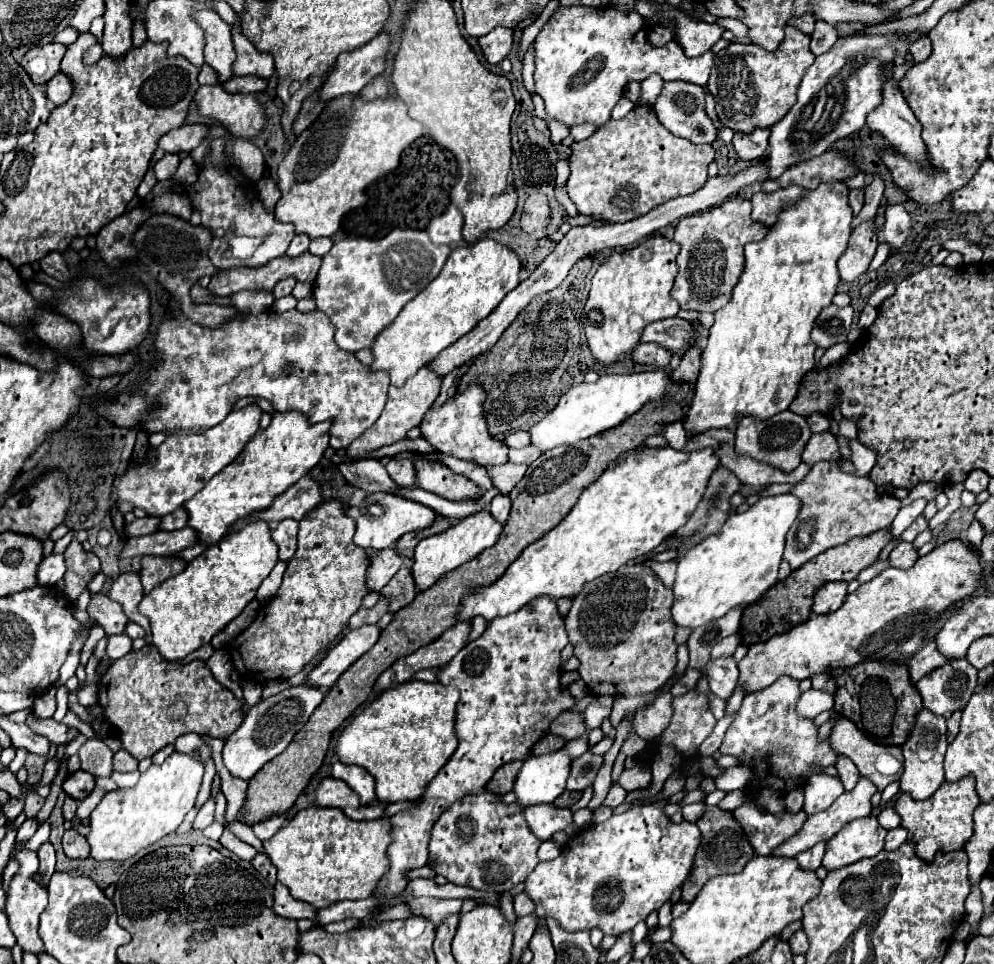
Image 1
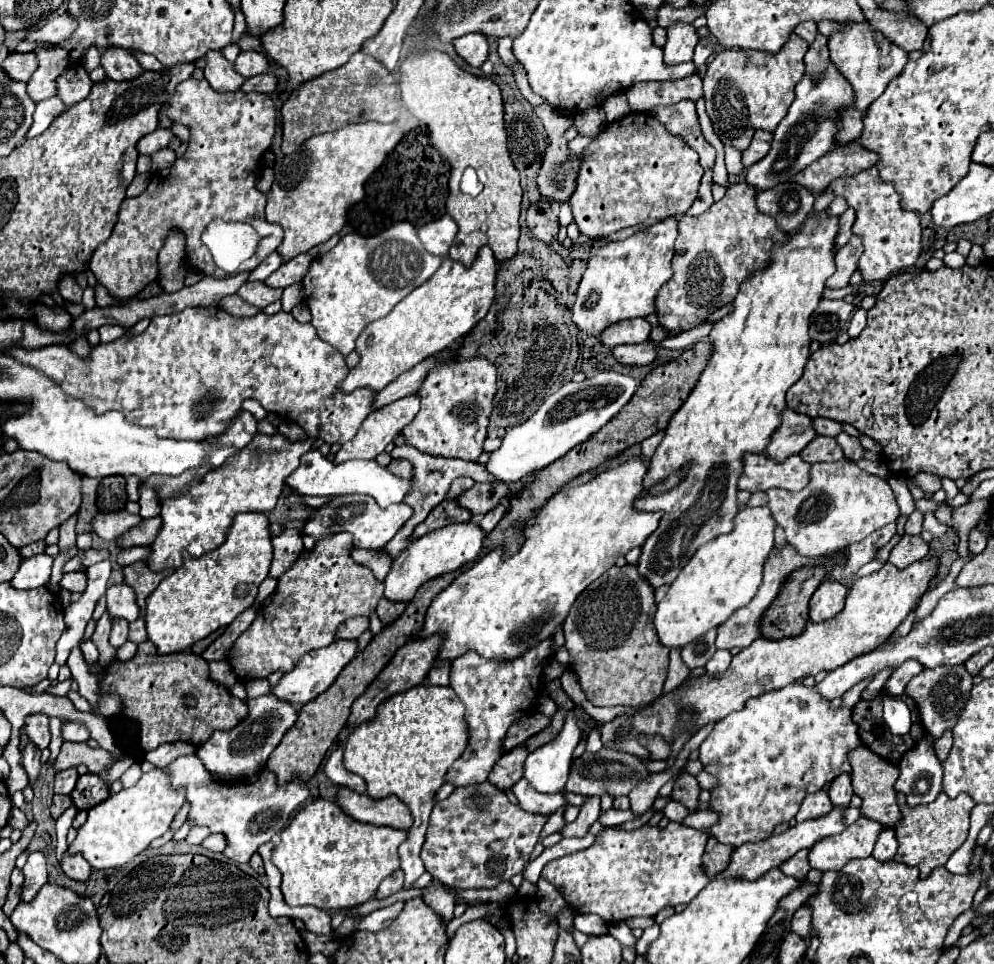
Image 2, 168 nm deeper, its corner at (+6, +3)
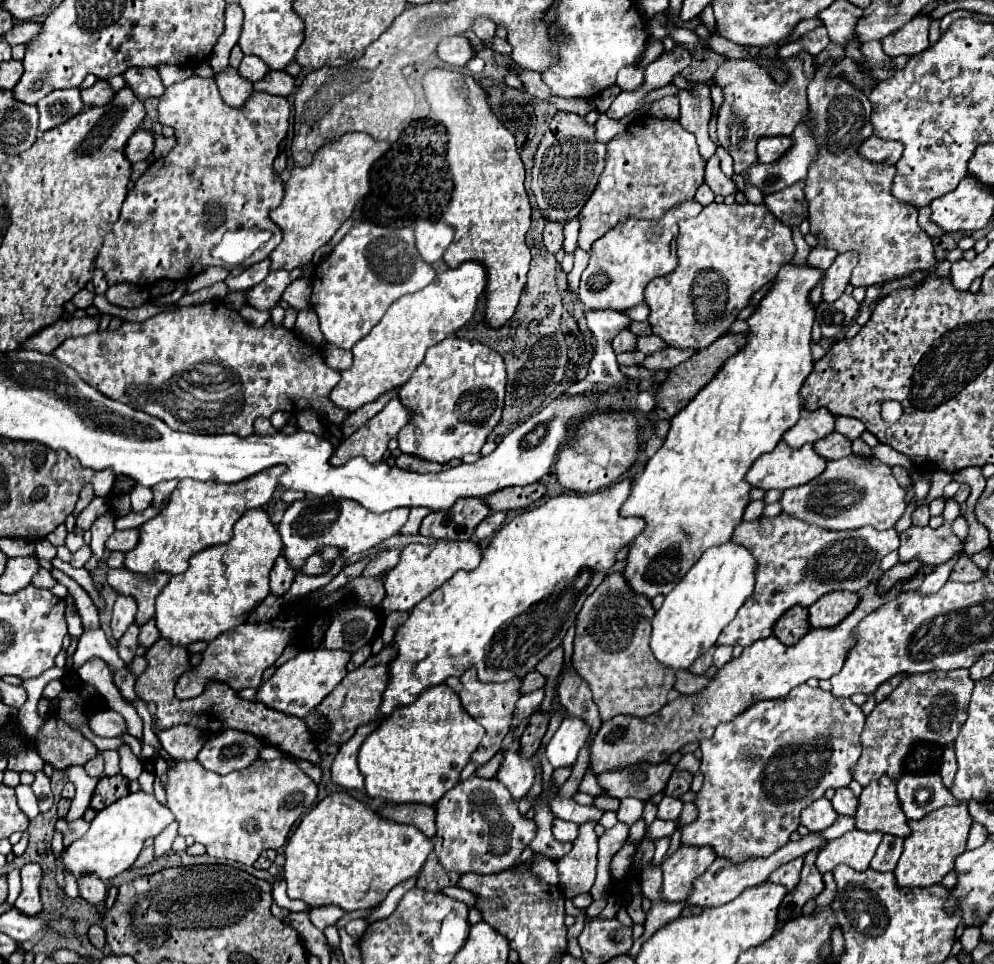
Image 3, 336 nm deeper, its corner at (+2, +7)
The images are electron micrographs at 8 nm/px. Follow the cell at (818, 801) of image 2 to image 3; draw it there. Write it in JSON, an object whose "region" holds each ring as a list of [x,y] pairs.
{"region":[[[821,797],[813,805],[805,807],[805,811],[801,811],[801,825],[805,825],[811,833],[819,833],[819,831],[831,827],[837,821],[837,817],[839,815],[831,807],[831,801]]]}

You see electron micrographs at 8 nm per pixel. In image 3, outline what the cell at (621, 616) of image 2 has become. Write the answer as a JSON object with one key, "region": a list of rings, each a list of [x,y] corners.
{"region":[[[621,573],[609,575],[583,603],[577,617],[573,665],[591,687],[601,721],[609,721],[615,715],[647,717],[667,703],[675,675],[671,669],[661,667],[651,653],[649,637],[653,615],[651,601],[635,595]]]}

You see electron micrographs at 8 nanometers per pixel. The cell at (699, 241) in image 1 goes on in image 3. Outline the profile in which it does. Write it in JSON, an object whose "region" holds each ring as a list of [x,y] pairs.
{"region":[[[709,203],[697,217],[679,221],[677,255],[679,265],[675,271],[653,279],[645,287],[645,303],[651,309],[647,321],[651,323],[653,335],[661,337],[669,347],[699,351],[725,335],[737,315],[749,305],[751,295],[773,281],[779,269],[793,259],[795,243],[791,239],[791,229],[777,221],[765,205]]]}

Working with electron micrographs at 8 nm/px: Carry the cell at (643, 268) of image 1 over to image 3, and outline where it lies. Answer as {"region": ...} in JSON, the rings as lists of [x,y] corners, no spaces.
{"region":[[[695,199],[681,201],[671,207],[661,219],[635,219],[629,217],[623,223],[617,223],[609,233],[597,239],[589,251],[591,259],[583,271],[579,285],[579,299],[589,309],[617,309],[625,311],[643,301],[643,291],[649,281],[655,277],[667,275],[677,267],[675,239],[679,233],[679,219],[697,217],[703,205]]]}

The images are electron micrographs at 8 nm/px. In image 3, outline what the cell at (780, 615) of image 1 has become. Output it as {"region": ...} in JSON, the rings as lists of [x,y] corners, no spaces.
{"region":[[[803,607],[789,609],[775,625],[773,635],[783,643],[783,645],[795,645],[805,633],[811,629],[809,627],[809,613]]]}

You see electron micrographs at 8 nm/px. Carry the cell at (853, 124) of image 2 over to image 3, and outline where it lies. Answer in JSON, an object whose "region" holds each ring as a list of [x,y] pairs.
{"region":[[[833,61],[821,65],[807,87],[809,95],[809,115],[811,115],[811,133],[817,139],[817,159],[809,165],[809,177],[805,179],[805,199],[809,203],[809,223],[811,233],[819,243],[825,243],[837,253],[857,251],[859,263],[853,269],[851,285],[853,287],[871,287],[877,283],[887,283],[901,279],[909,273],[921,269],[933,269],[935,249],[931,237],[917,223],[917,209],[909,203],[903,203],[891,195],[891,183],[895,177],[895,167],[889,163],[871,163],[859,155],[859,145],[873,135],[873,125],[869,121],[871,103],[863,91],[849,85],[845,79],[831,77]]]}

